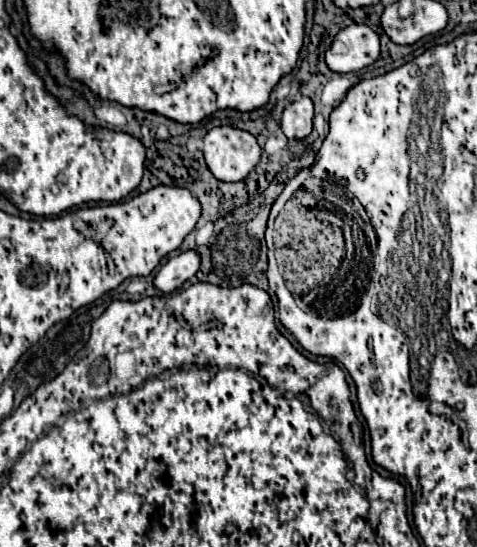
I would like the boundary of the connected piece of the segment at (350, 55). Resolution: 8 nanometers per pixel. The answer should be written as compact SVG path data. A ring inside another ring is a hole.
M368 25L344 27L326 51L326 65L336 73L350 73L372 65L380 55L378 35Z

